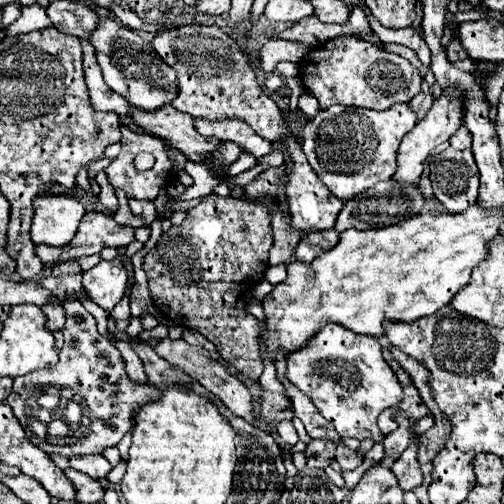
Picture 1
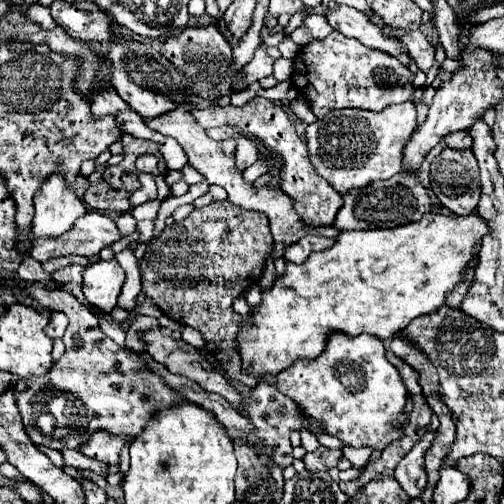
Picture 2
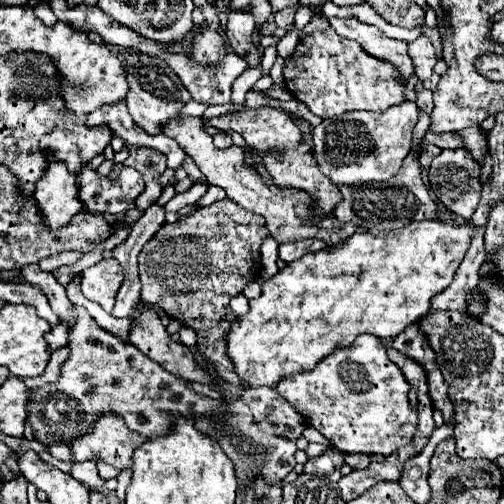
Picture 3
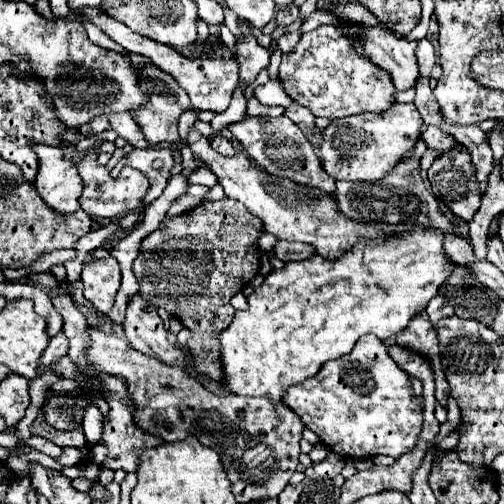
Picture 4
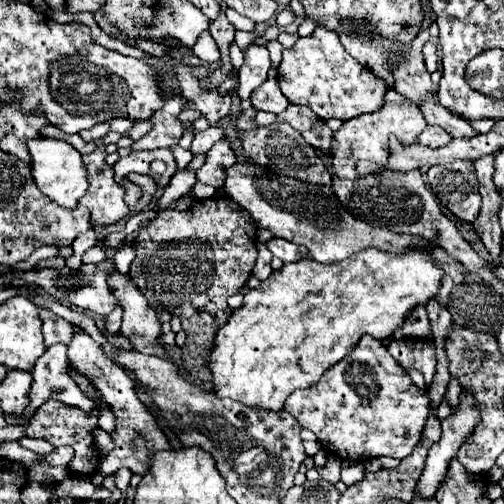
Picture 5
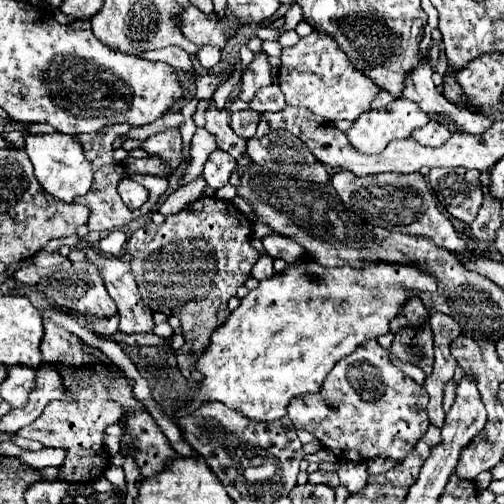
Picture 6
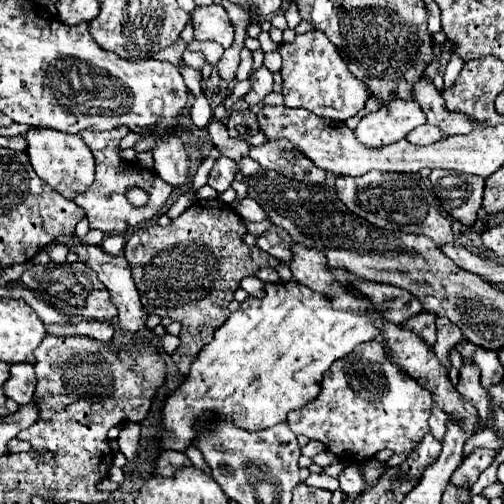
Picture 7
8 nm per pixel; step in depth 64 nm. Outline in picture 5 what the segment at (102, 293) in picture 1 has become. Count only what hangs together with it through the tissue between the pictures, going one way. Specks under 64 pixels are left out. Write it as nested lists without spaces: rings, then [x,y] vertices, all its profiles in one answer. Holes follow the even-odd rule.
[[[104,260],[100,264],[82,264],[82,268],[76,270],[76,272],[72,272],[68,266],[64,266],[62,270],[32,268],[32,270],[26,270],[26,272],[14,272],[12,278],[20,278],[28,286],[44,290],[46,294],[54,296],[64,306],[76,306],[76,308],[88,310],[88,312],[98,314],[98,316],[108,316],[116,308],[116,298],[112,296],[112,290],[106,284],[108,274],[114,270],[112,264],[114,264],[112,260]]]

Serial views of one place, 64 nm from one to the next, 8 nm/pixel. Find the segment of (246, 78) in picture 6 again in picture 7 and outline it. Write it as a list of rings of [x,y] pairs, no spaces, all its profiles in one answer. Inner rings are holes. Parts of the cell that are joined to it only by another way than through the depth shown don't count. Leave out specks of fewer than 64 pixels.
[[[262,66],[260,70],[252,72],[252,90],[244,96],[244,100],[248,102],[248,106],[262,104],[264,96],[270,92],[272,92],[272,72]]]

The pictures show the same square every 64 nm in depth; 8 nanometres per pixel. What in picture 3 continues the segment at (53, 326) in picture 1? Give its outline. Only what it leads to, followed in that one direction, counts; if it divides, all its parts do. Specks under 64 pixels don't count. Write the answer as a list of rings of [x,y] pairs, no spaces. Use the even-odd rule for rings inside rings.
[[[58,324],[58,328],[54,328],[54,330],[50,330],[46,334],[50,352],[54,352],[58,348],[68,348],[68,338],[64,338],[64,334],[66,334],[66,326],[64,324]]]

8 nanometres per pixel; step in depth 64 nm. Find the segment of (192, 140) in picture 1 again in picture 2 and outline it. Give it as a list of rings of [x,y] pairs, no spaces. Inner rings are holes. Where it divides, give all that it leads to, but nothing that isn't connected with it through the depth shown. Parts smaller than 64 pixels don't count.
[[[178,106],[174,112],[168,112],[164,116],[158,116],[154,120],[148,120],[148,128],[164,134],[164,136],[172,136],[186,152],[190,164],[204,174],[204,178],[208,180],[208,184],[218,184],[228,192],[228,200],[240,208],[248,208],[248,210],[256,210],[256,212],[264,212],[270,220],[270,232],[274,238],[274,246],[278,248],[278,252],[282,252],[286,246],[298,242],[302,236],[310,234],[312,230],[316,230],[320,236],[328,236],[328,238],[336,238],[340,236],[342,230],[338,230],[336,226],[306,226],[300,216],[296,214],[296,210],[292,210],[292,198],[288,194],[284,194],[280,188],[272,188],[272,186],[254,186],[252,182],[244,180],[242,172],[236,168],[236,140],[224,140],[224,142],[216,142],[212,140],[204,128],[200,128],[200,124],[196,124],[196,118],[184,110],[182,106]]]

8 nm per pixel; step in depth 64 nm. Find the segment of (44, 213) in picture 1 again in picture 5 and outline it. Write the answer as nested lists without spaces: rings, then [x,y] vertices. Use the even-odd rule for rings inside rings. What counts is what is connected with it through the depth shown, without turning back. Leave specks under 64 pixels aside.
[[[52,138],[28,140],[28,150],[32,156],[32,174],[40,192],[64,208],[74,208],[78,204],[78,198],[82,198],[90,186],[80,152],[72,144]]]

